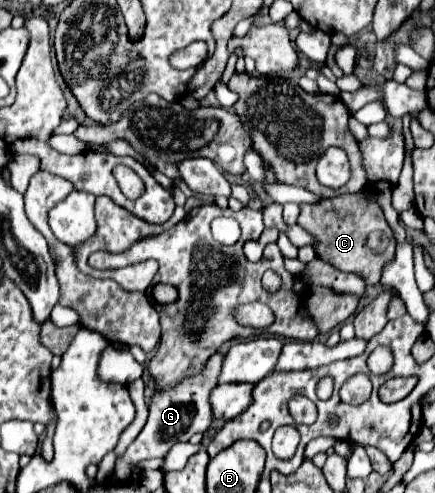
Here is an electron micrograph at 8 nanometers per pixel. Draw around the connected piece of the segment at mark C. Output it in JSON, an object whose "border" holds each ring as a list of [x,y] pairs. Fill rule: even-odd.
{"border":[[[364,189],[354,195],[340,195],[336,199],[322,199],[314,205],[300,205],[300,217],[298,225],[304,227],[308,233],[316,237],[316,253],[320,259],[330,263],[332,267],[344,272],[353,272],[360,275],[366,285],[377,284],[381,277],[382,267],[394,259],[394,241],[390,239],[390,245],[384,253],[374,253],[366,247],[366,237],[372,231],[390,233],[388,223],[384,219],[382,207],[376,203],[376,193],[370,189]]]}

